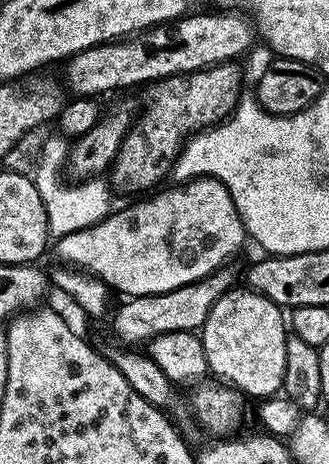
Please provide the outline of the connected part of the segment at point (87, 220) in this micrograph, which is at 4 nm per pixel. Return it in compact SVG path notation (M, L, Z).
M55 137L46 139L44 147L40 150L40 163L36 166L34 181L44 201L49 231L53 235L59 236L70 232L78 232L82 228L92 226L96 222L107 218L113 209L112 198L114 199L114 194L109 183L96 176L72 184L76 186L67 186L60 179L60 170L62 174L68 160L70 146L63 137Z

